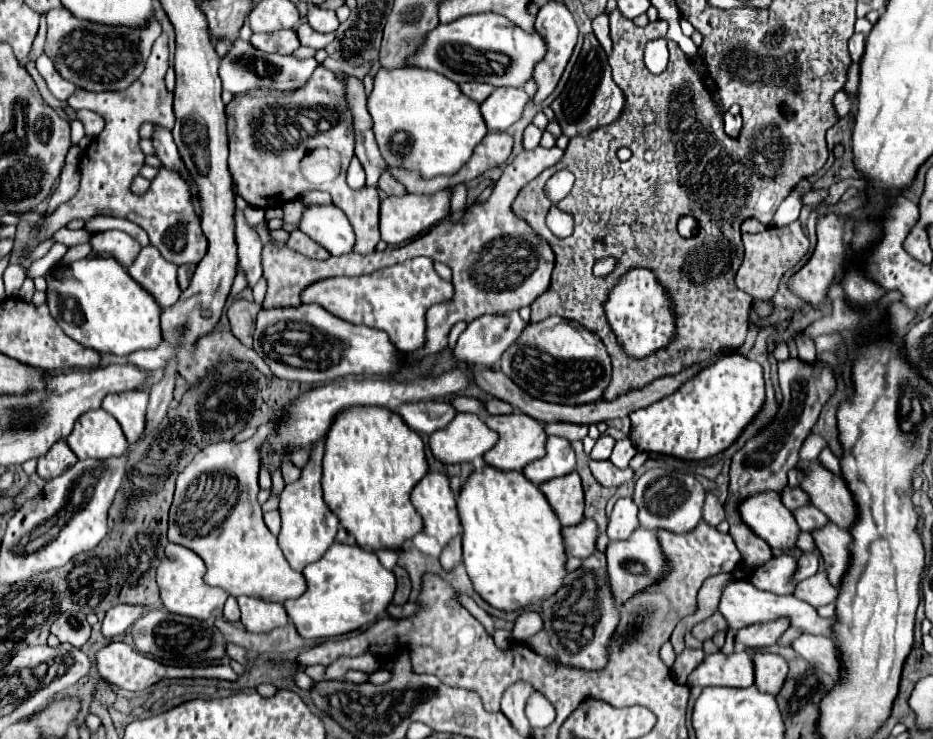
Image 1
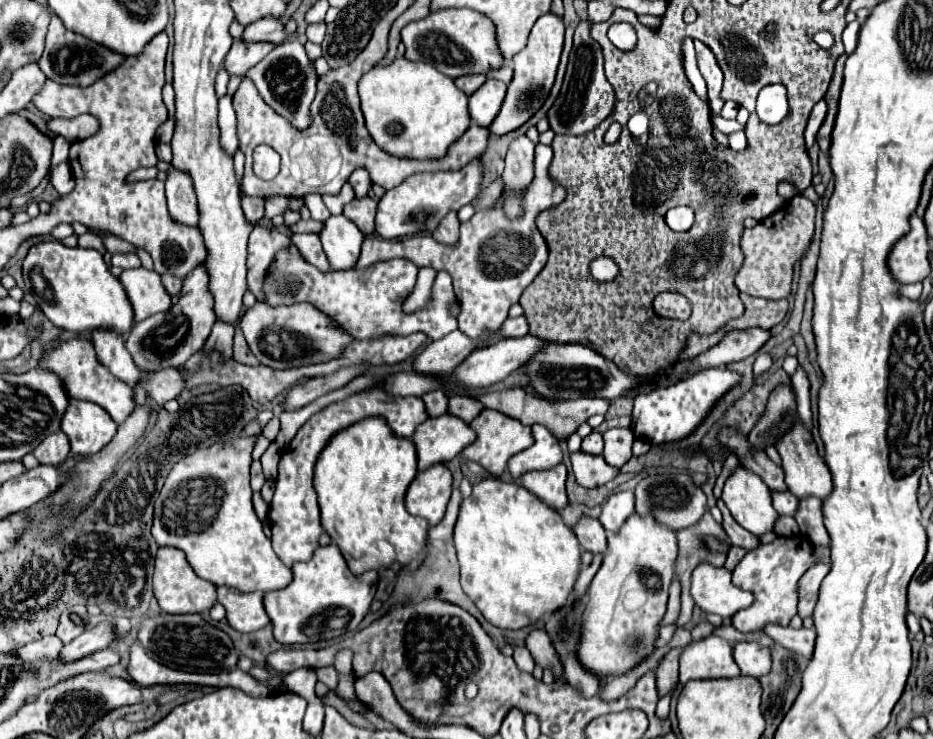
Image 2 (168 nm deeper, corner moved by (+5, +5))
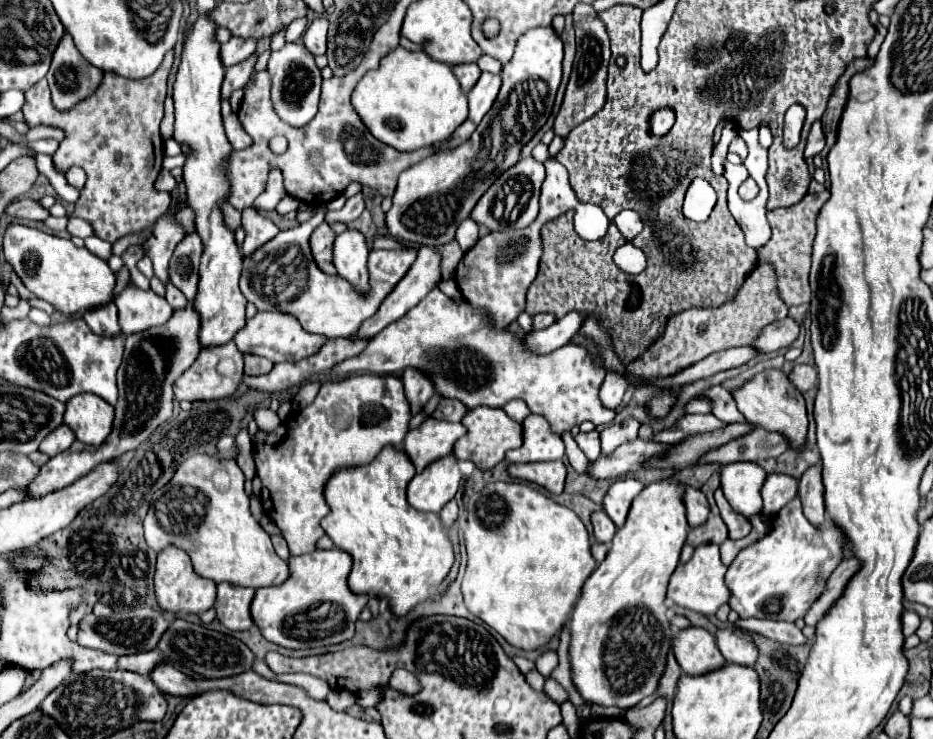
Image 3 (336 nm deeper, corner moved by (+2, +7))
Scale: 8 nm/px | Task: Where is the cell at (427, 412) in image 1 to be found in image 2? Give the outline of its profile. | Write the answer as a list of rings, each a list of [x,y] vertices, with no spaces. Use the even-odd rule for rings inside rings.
[[[369,389],[369,391],[355,393],[339,403],[331,403],[319,413],[315,413],[297,431],[289,447],[281,453],[277,491],[269,505],[269,521],[273,531],[273,537],[271,537],[273,549],[287,567],[291,567],[297,561],[309,561],[309,557],[313,557],[313,551],[319,547],[319,537],[323,533],[321,509],[319,509],[317,493],[313,489],[313,467],[315,467],[317,455],[321,453],[323,445],[327,445],[331,435],[371,415],[383,415],[389,427],[393,429],[393,433],[399,433],[401,437],[413,437],[415,429],[429,419],[427,407],[421,401],[421,397],[393,397],[381,389]]]

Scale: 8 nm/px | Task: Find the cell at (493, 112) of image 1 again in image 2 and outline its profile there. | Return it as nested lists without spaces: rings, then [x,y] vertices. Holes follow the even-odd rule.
[[[487,79],[485,85],[469,97],[471,119],[481,127],[489,127],[501,111],[501,105],[505,101],[505,93],[507,93],[507,85],[503,81]]]

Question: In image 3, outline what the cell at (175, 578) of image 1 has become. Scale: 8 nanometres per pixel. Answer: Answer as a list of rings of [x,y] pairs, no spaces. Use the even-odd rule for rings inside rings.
[[[166,547],[158,553],[156,573],[154,573],[154,591],[158,605],[168,613],[204,613],[214,605],[216,583],[208,581],[194,573],[190,557],[178,547]]]

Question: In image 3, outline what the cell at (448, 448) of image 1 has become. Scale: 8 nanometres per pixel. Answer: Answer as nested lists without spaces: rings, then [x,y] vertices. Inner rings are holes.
[[[428,417],[418,429],[408,431],[404,439],[404,453],[420,473],[428,463],[452,453],[454,443],[466,435],[462,423],[448,423]]]

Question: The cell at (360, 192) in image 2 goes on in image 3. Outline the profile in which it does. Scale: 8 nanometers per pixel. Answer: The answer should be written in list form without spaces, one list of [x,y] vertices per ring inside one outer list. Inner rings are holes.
[[[358,193],[358,195],[350,197],[340,211],[330,211],[330,213],[326,213],[326,215],[324,215],[324,221],[326,221],[328,225],[332,225],[332,223],[346,223],[346,225],[350,225],[352,221],[356,221],[356,219],[360,217],[362,211],[364,211],[364,195]]]

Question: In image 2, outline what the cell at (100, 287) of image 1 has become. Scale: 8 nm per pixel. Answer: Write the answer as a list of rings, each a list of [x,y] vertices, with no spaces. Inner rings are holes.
[[[41,241],[29,249],[23,261],[23,279],[39,309],[59,329],[75,333],[113,329],[119,335],[127,335],[135,325],[133,305],[125,287],[119,277],[109,271],[97,249],[65,247],[61,241]]]

